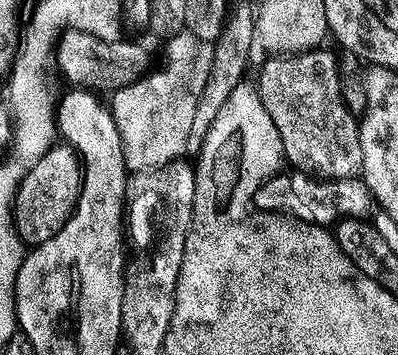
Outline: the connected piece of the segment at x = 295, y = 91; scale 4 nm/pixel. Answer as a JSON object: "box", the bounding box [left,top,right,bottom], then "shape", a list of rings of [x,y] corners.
{"box":[255,48,363,178],"shape":[[[326,48],[303,51],[260,63],[255,79],[267,116],[279,128],[284,161],[294,171],[314,178],[352,178],[360,171],[363,148],[359,144],[358,119],[343,104],[339,92],[337,54]]]}

